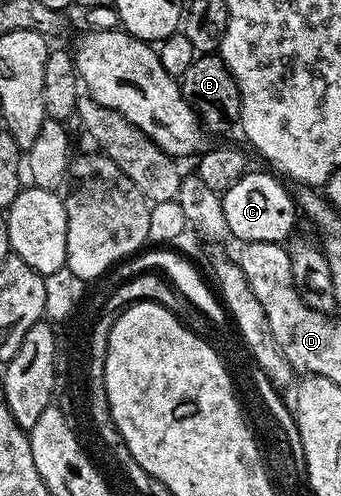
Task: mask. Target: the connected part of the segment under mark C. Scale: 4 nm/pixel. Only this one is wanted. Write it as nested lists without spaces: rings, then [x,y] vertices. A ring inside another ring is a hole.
[[[250,170],[227,192],[221,193],[224,218],[228,221],[228,230],[233,239],[242,240],[241,242],[246,244],[252,242],[282,244],[290,239],[295,231],[294,223],[300,220],[300,209],[292,192],[290,196],[289,190],[281,184],[283,181],[277,175],[274,176]]]

